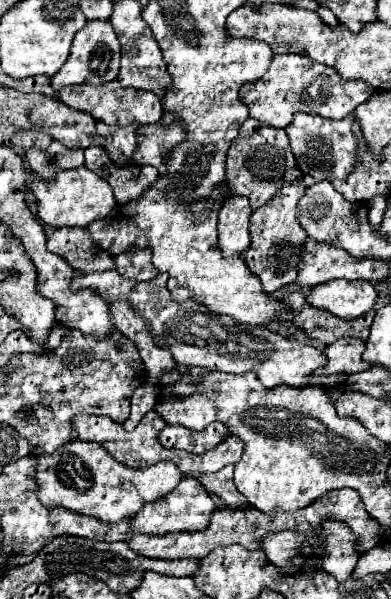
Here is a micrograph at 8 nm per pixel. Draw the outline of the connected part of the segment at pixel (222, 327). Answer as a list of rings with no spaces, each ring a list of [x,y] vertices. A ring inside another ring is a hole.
[[[115,270],[91,274],[75,272],[73,288],[93,288],[103,296],[103,300],[127,298],[149,320],[149,330],[155,340],[175,356],[177,364],[185,368],[201,366],[229,374],[243,374],[253,370],[261,378],[263,386],[275,388],[279,384],[299,386],[303,382],[317,382],[319,378],[311,374],[325,364],[321,350],[297,340],[289,340],[265,326],[249,326],[229,316],[217,316],[207,312],[203,304],[195,304],[191,300],[175,304],[167,292],[167,276],[163,274],[157,274],[149,282],[137,282],[119,276]]]

